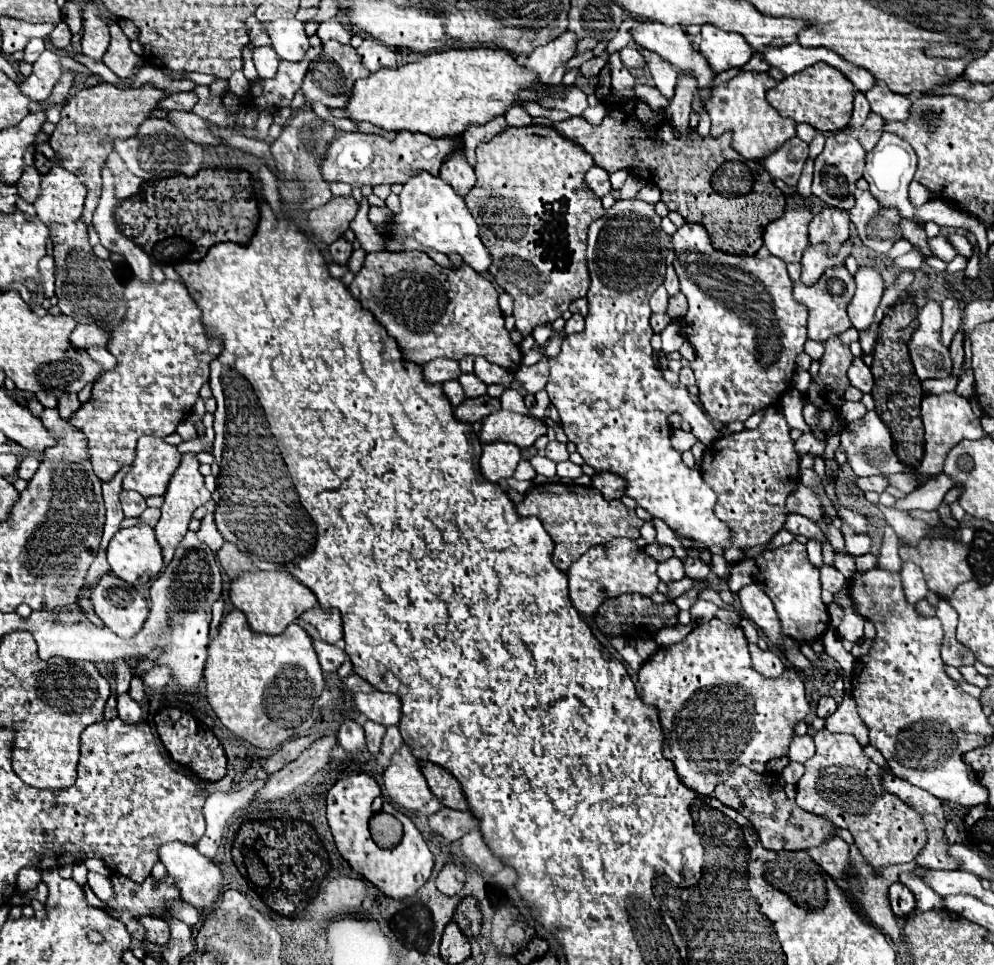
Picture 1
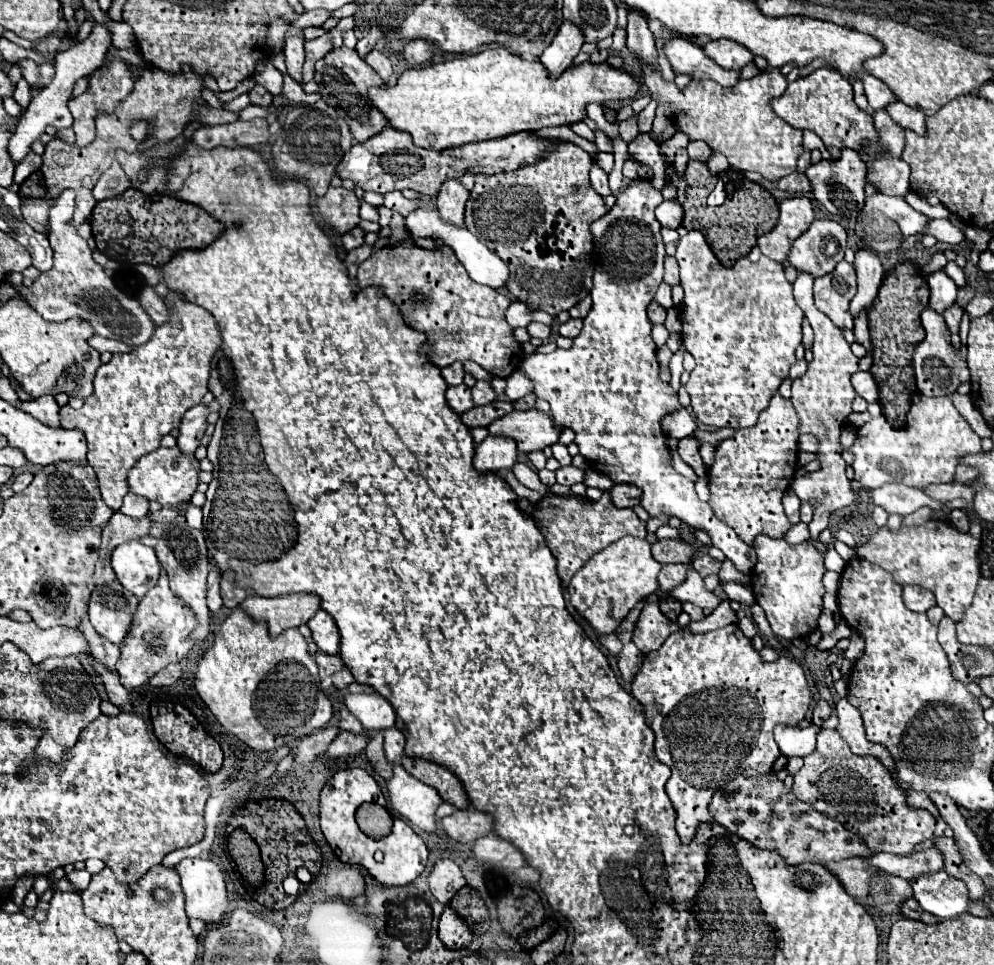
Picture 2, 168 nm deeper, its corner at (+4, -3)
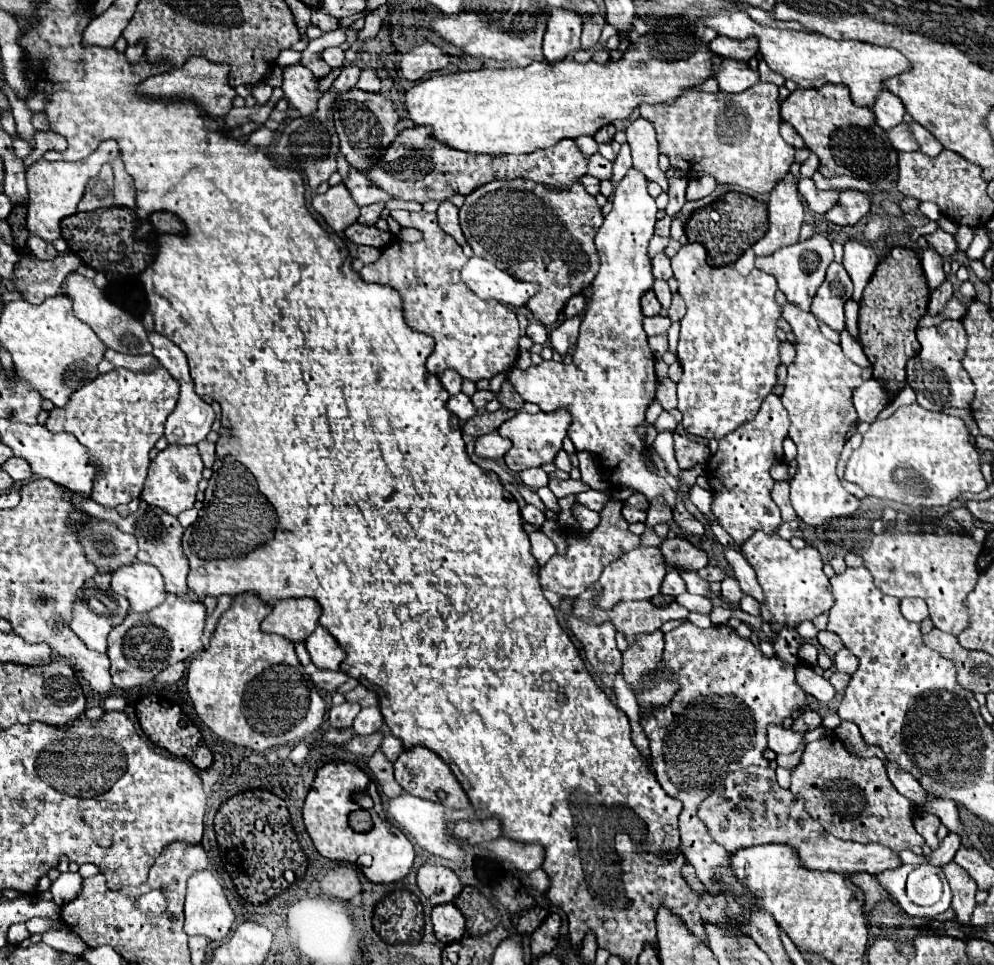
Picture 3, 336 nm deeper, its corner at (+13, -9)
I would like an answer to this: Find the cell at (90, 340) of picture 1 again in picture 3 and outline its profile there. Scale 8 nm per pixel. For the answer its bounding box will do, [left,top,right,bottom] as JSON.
[105,349,159,371]

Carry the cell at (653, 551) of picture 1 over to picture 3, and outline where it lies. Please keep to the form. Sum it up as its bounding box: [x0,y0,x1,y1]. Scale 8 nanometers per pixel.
[659,537,709,569]

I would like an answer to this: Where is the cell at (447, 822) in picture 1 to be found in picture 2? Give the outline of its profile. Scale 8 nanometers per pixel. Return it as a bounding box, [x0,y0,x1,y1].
[440,807,492,843]

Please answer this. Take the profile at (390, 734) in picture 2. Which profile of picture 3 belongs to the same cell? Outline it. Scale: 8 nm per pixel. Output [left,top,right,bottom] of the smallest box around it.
[381,733,403,761]

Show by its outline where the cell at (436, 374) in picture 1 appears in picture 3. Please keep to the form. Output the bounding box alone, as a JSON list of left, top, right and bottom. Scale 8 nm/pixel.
[439,369,463,395]

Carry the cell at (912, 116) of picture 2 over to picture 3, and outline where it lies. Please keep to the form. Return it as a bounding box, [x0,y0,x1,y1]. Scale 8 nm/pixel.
[911,123,943,157]

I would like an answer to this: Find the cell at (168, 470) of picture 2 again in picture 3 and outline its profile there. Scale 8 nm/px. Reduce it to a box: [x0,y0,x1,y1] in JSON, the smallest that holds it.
[141,445,203,515]

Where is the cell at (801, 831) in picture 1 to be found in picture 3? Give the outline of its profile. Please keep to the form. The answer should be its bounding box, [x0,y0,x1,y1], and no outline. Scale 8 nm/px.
[697,767,901,875]

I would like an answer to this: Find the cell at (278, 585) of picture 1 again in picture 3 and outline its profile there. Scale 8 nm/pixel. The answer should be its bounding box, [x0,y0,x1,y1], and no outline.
[261,599,321,643]

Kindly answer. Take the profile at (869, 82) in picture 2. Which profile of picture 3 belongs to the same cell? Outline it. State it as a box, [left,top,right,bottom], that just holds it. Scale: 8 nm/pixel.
[871,91,907,131]

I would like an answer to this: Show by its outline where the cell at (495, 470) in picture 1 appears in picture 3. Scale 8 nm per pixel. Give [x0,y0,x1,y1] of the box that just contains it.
[475,431,511,459]

